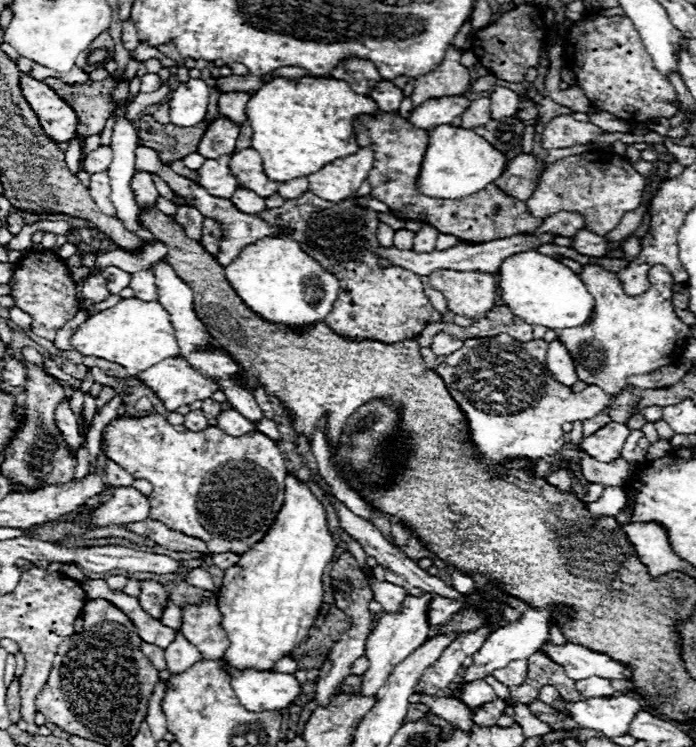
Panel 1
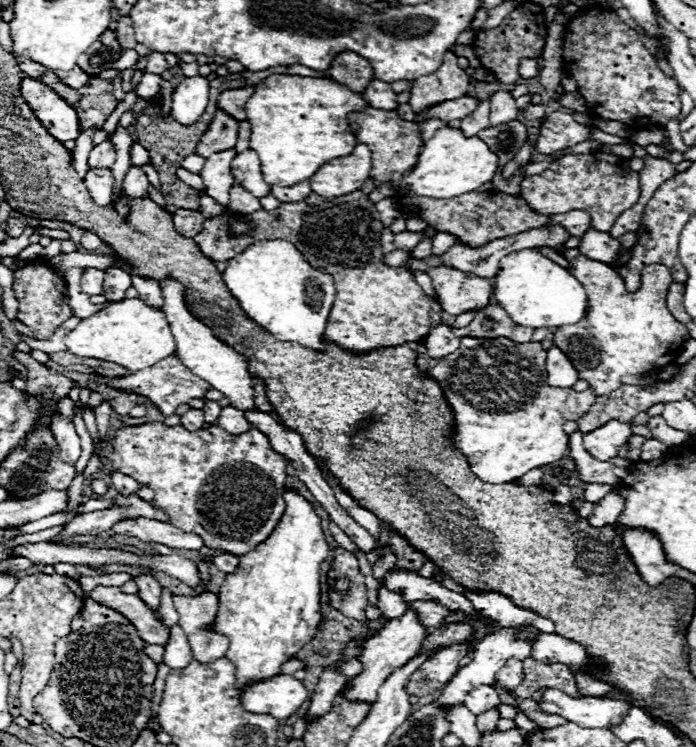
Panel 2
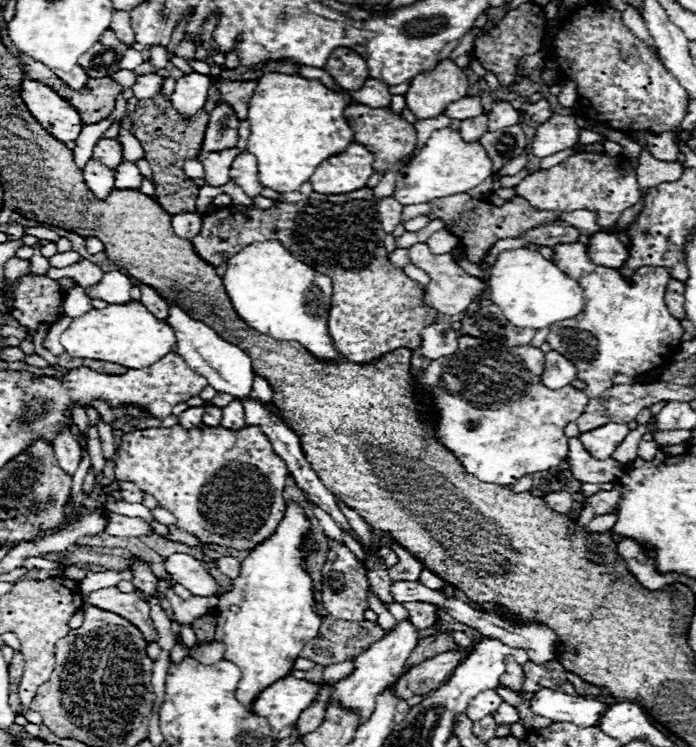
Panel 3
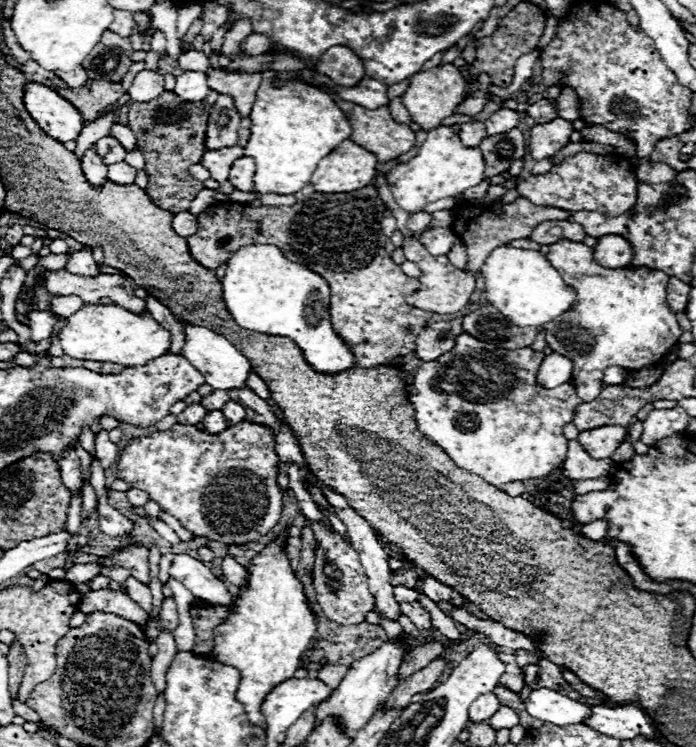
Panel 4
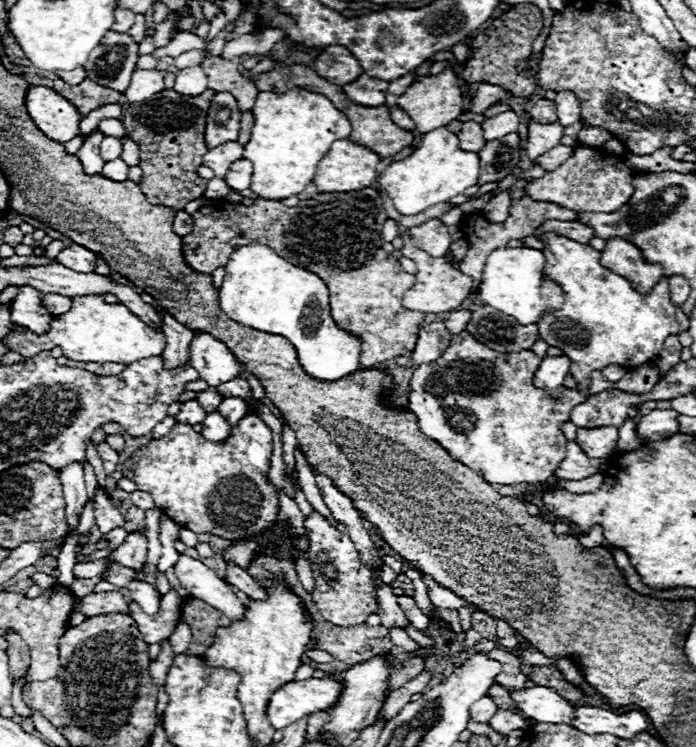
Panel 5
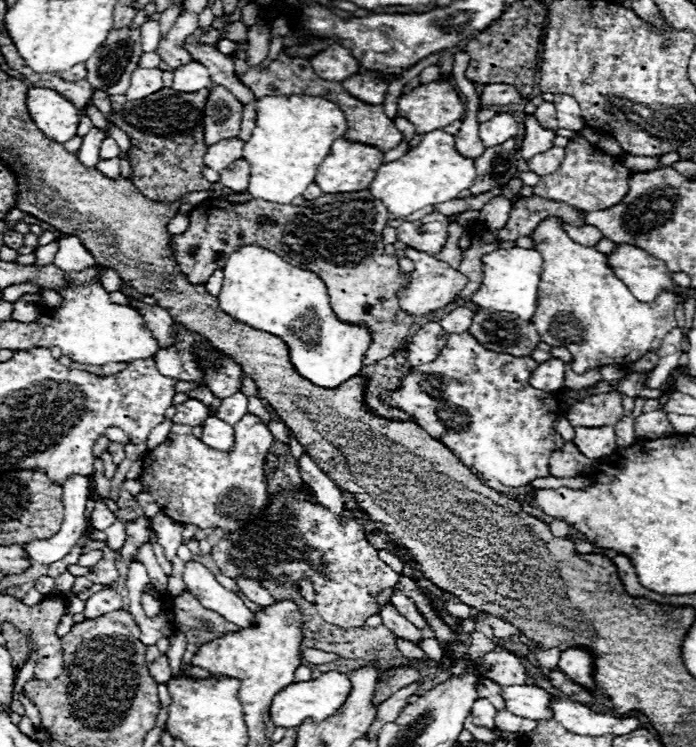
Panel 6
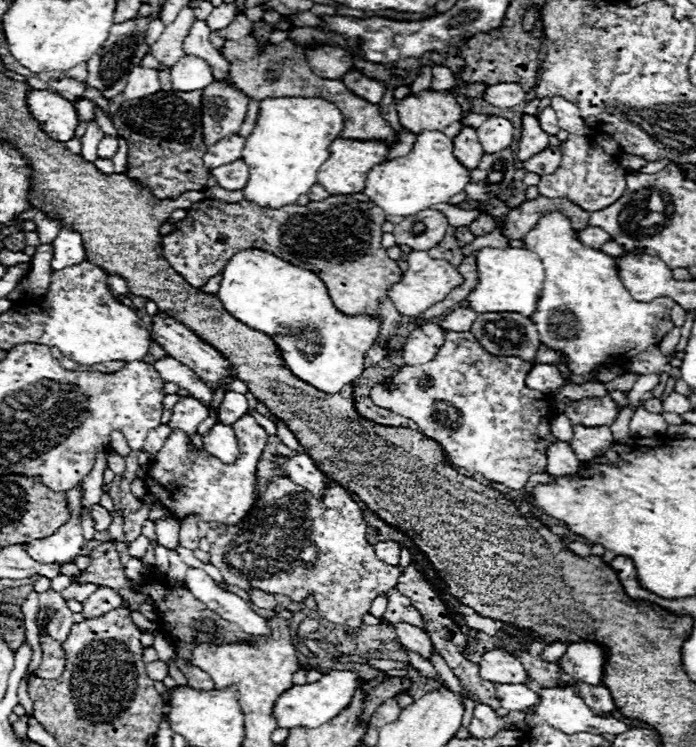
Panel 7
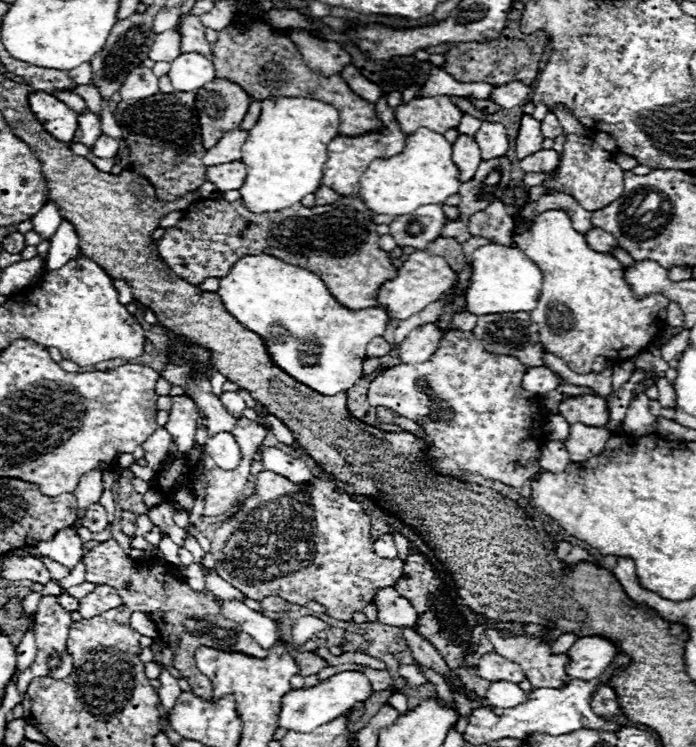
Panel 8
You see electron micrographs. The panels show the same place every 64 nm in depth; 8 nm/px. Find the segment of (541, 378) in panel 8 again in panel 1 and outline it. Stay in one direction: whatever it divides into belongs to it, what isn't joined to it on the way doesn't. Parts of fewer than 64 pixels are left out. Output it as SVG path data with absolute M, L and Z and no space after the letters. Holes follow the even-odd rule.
M554 340L554 342L548 344L546 368L552 372L554 380L560 382L560 384L564 384L564 386L572 386L572 384L578 382L572 358L570 358L570 354L566 352L566 348L558 340Z

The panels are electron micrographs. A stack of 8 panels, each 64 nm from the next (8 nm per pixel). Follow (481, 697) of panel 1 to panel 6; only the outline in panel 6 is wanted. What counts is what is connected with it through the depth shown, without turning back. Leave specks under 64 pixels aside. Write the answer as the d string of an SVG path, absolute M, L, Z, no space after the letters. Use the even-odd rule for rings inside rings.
M478 698L478 700L474 702L474 708L472 708L472 722L474 722L478 728L490 728L490 730L494 730L496 712L497 710L488 700Z

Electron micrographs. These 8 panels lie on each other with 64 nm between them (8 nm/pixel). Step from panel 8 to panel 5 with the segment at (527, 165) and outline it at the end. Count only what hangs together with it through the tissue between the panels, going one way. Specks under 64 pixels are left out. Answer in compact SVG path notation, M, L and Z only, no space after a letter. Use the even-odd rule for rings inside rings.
M560 144L560 146L554 146L550 152L538 156L538 158L534 160L534 164L542 166L546 172L550 172L550 170L556 170L570 154L572 154L572 146L562 146L562 144Z

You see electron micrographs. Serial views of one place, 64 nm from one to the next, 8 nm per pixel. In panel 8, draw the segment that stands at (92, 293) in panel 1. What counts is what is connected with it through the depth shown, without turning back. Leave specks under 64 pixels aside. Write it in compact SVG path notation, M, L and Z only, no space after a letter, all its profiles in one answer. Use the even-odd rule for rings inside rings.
M62 220L58 230L54 232L54 236L50 238L50 250L48 250L46 268L48 270L60 268L62 264L66 264L68 260L76 258L78 254L80 254L78 234L76 234L74 226L68 220Z

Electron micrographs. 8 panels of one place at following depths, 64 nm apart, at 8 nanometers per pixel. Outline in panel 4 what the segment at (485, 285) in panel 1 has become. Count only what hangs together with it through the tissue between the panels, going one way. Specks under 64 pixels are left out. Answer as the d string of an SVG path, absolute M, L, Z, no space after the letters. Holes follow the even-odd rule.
M378 175L376 183L377 192L384 205L392 212L397 220L397 229L401 231L403 235L402 250L404 250L404 256L412 262L418 264L422 276L418 278L420 280L420 288L418 292L412 292L410 296L406 296L406 304L414 306L414 308L420 308L420 310L426 310L426 312L436 312L436 314L456 314L460 312L468 300L470 300L470 294L474 292L476 288L476 280L472 274L464 272L464 270L458 270L454 268L449 259L444 256L430 256L426 252L426 248L418 242L418 240L412 238L412 232L406 228L406 221L409 217L409 213L402 210L396 202L393 202L393 196L389 188L386 186L386 180L384 176Z

